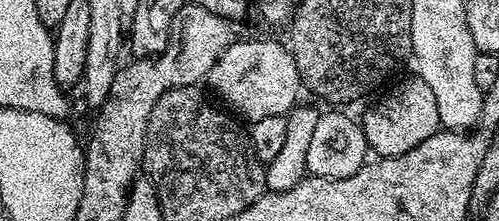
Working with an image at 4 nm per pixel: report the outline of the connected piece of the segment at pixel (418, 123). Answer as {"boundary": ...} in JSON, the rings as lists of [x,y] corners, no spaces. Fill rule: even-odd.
{"boundary":[[[416,78],[399,81],[378,104],[366,110],[359,123],[365,132],[368,147],[378,157],[407,154],[407,150],[415,150],[419,142],[427,142],[427,138],[441,128],[435,94],[431,94],[431,86],[427,86],[427,82]]]}

